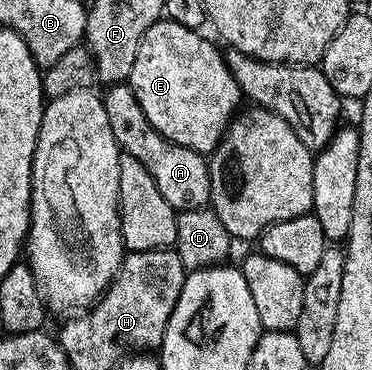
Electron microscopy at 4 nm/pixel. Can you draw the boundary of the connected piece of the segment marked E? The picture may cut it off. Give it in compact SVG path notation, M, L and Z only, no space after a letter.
M170 19L153 23L153 27L149 27L149 31L145 31L141 39L141 47L137 47L137 59L133 59L129 84L137 103L143 108L149 123L153 123L157 132L181 147L189 147L198 153L210 155L219 146L232 117L240 112L239 101L244 100L244 95L239 89L237 79L233 79L229 71L224 50L219 50L220 46L214 40L206 41L203 35L202 32Z

